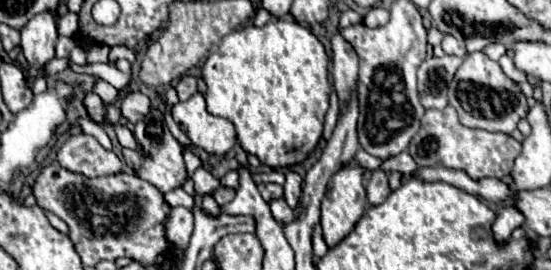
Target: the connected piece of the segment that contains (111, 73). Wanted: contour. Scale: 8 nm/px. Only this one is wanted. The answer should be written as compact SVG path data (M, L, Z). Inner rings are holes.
M71 63L69 68L73 72L79 72L79 74L91 74L91 76L99 76L101 80L109 82L111 86L115 86L117 90L123 90L127 84L129 84L129 76L119 72L115 66L109 66L109 64L85 64L85 66L75 66Z

